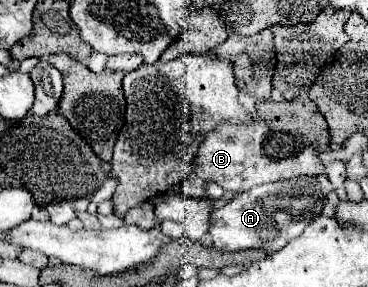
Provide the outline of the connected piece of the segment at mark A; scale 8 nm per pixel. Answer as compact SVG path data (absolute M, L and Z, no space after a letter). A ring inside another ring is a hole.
M326 174L296 176L290 180L250 188L248 192L236 194L226 206L210 212L210 242L214 248L230 252L246 248L264 248L266 252L276 252L322 214L330 192L334 192L334 186Z

